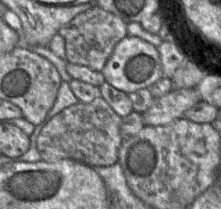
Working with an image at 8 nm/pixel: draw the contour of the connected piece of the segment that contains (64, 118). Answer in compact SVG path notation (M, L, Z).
M102 98L90 103L78 102L56 114L42 128L36 147L43 161L71 159L91 167L112 166L118 162L123 142L120 127L122 118Z

